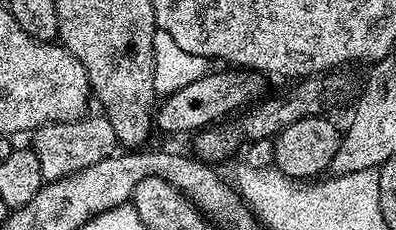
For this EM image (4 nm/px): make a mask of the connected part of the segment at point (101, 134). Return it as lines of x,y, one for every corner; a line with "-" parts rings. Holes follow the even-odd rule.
91,114
89,117
69,119
67,123
46,123
33,132
32,149
40,161
40,173
43,180
51,181
80,173
90,165
104,161
119,150
120,144
116,133
112,133
112,125
105,115
-
91,118
91,119
90,119

